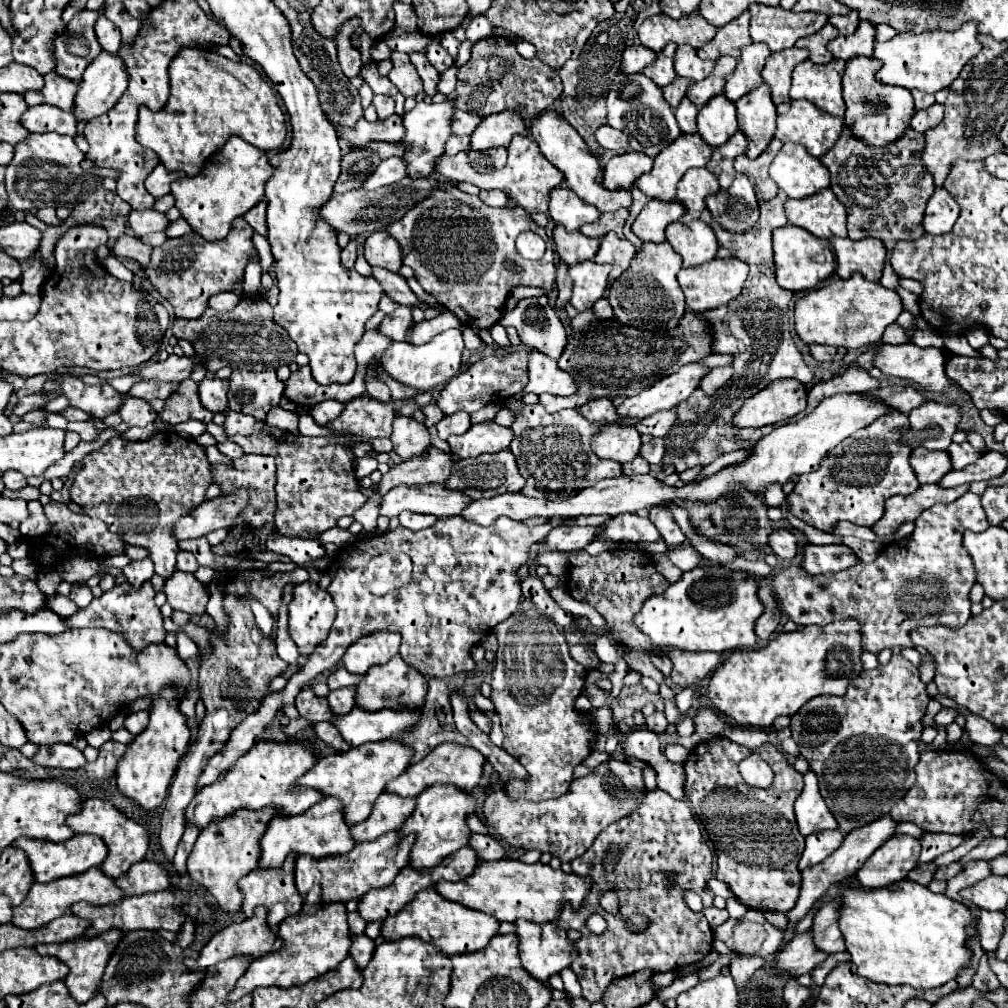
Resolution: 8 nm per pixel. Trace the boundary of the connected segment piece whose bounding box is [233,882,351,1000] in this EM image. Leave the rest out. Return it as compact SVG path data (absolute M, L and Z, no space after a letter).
M317 882L313 890L307 894L305 902L311 902L313 910L305 910L285 918L279 926L279 936L283 940L283 946L265 958L257 958L249 970L239 978L235 986L235 1000L239 1000L245 994L251 994L255 988L261 986L295 986L309 982L313 978L319 978L331 970L335 970L347 956L351 948L351 932L347 922L347 908L345 902L325 902L321 898L321 884Z

